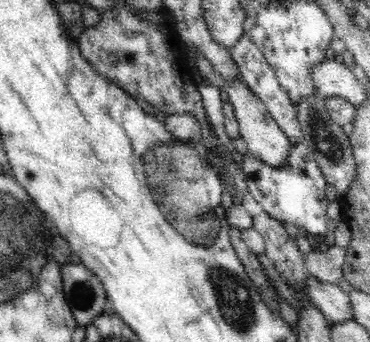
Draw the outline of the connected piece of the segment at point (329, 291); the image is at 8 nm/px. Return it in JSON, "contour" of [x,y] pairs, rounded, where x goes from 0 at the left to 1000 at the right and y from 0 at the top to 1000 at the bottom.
{"contour":[[[838,807],[822,833],[822,854],[841,874],[841,886],[889,939],[924,944],[954,933],[954,898],[949,898],[946,865],[927,854],[914,830],[876,830]]]}

